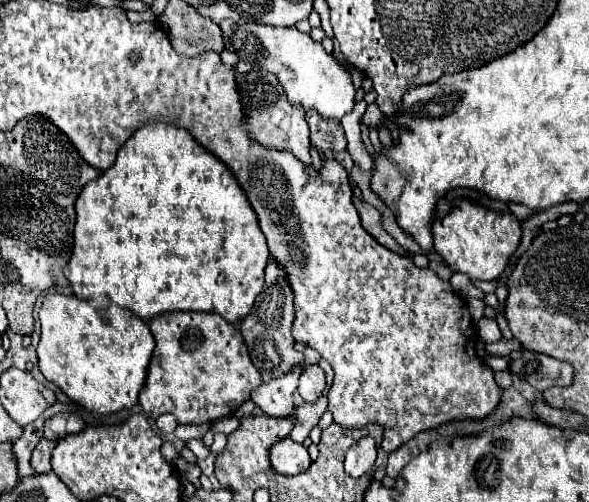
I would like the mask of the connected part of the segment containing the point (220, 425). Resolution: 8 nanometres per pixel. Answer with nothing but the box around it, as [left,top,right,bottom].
[209,415,239,435]

